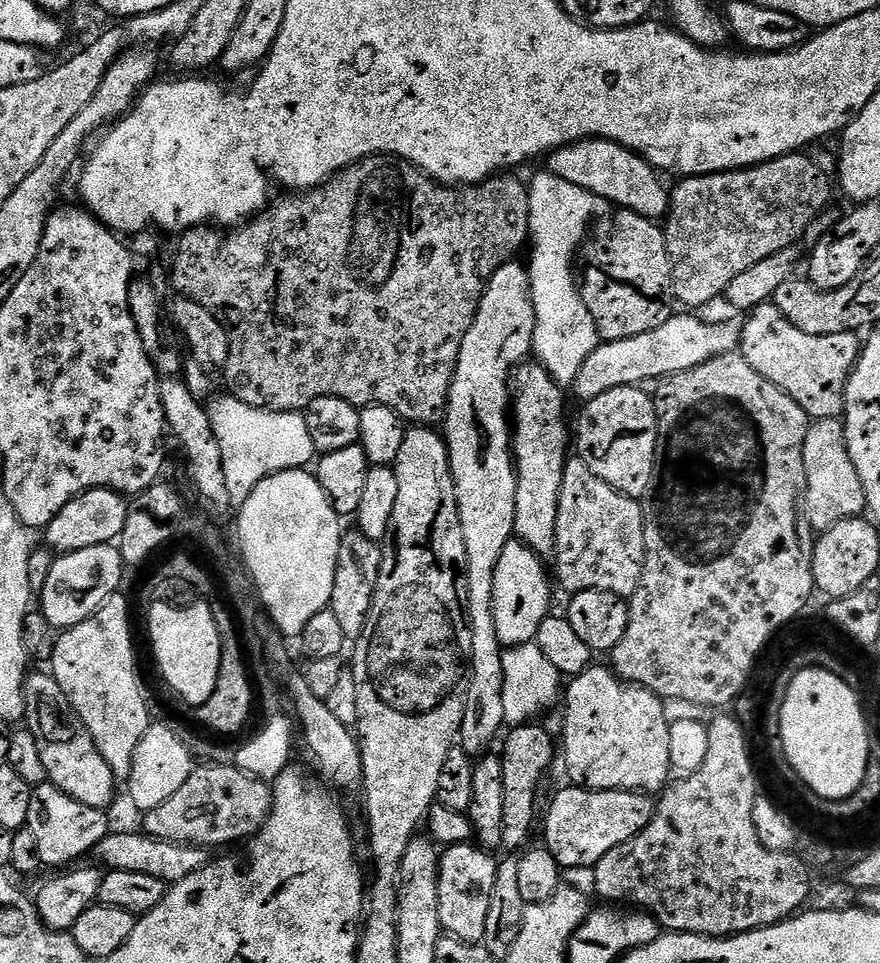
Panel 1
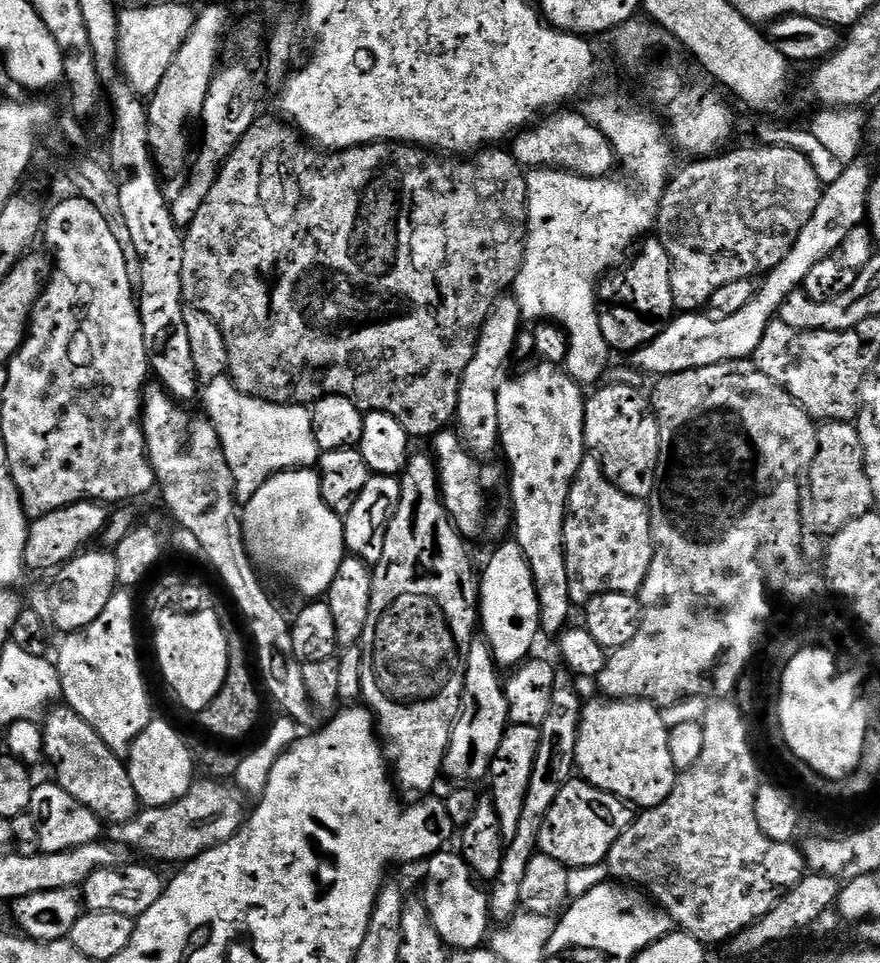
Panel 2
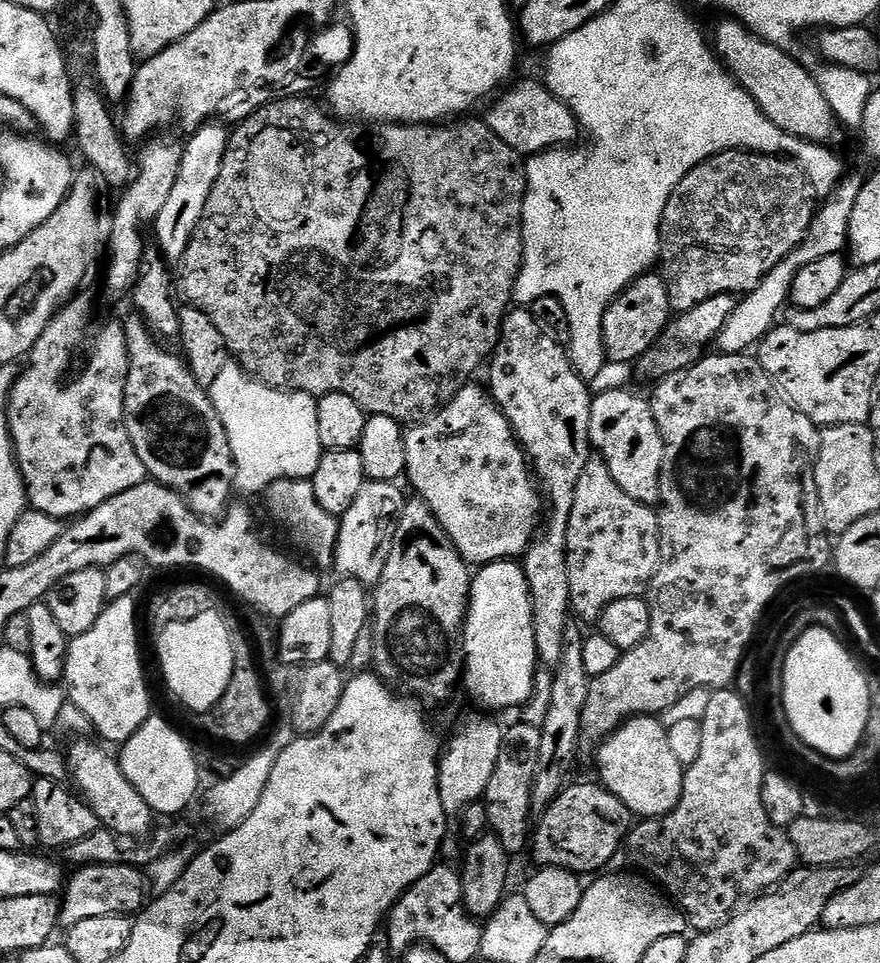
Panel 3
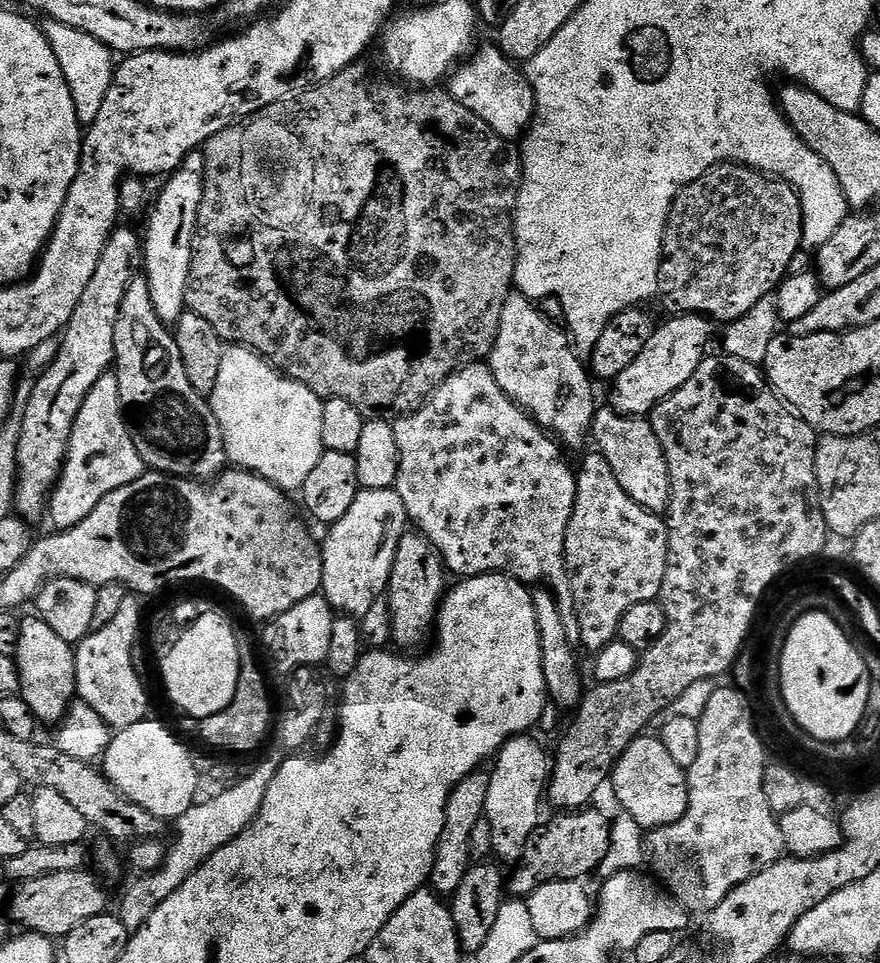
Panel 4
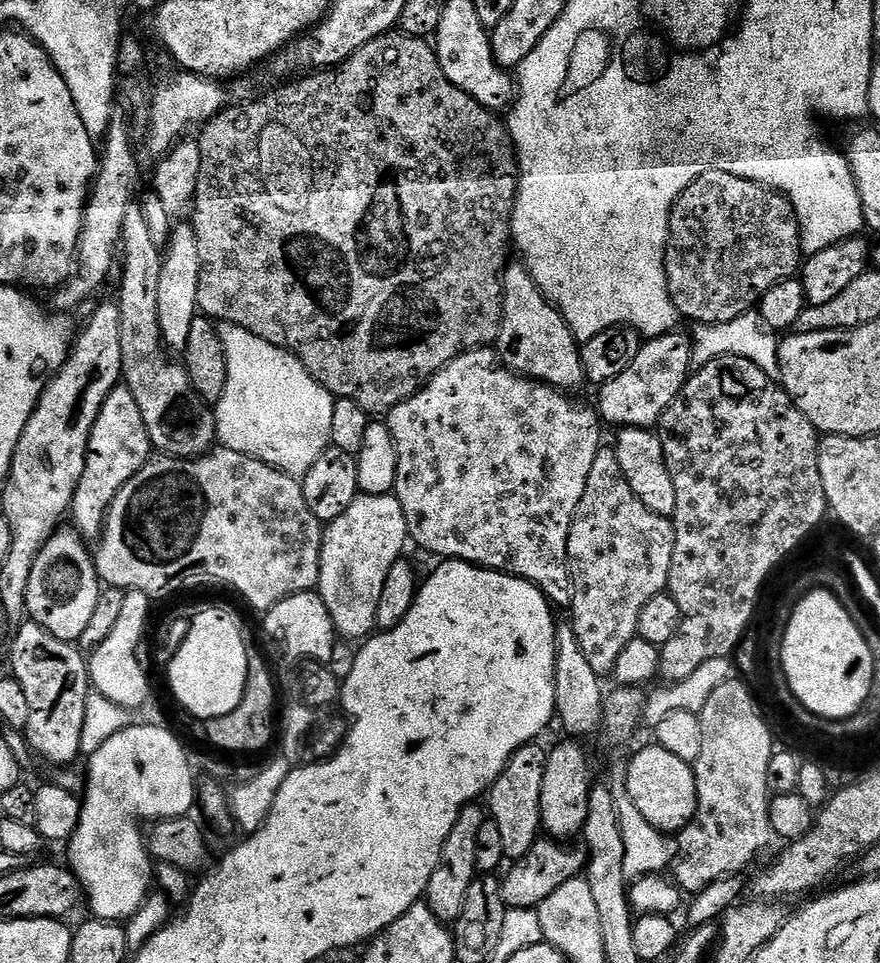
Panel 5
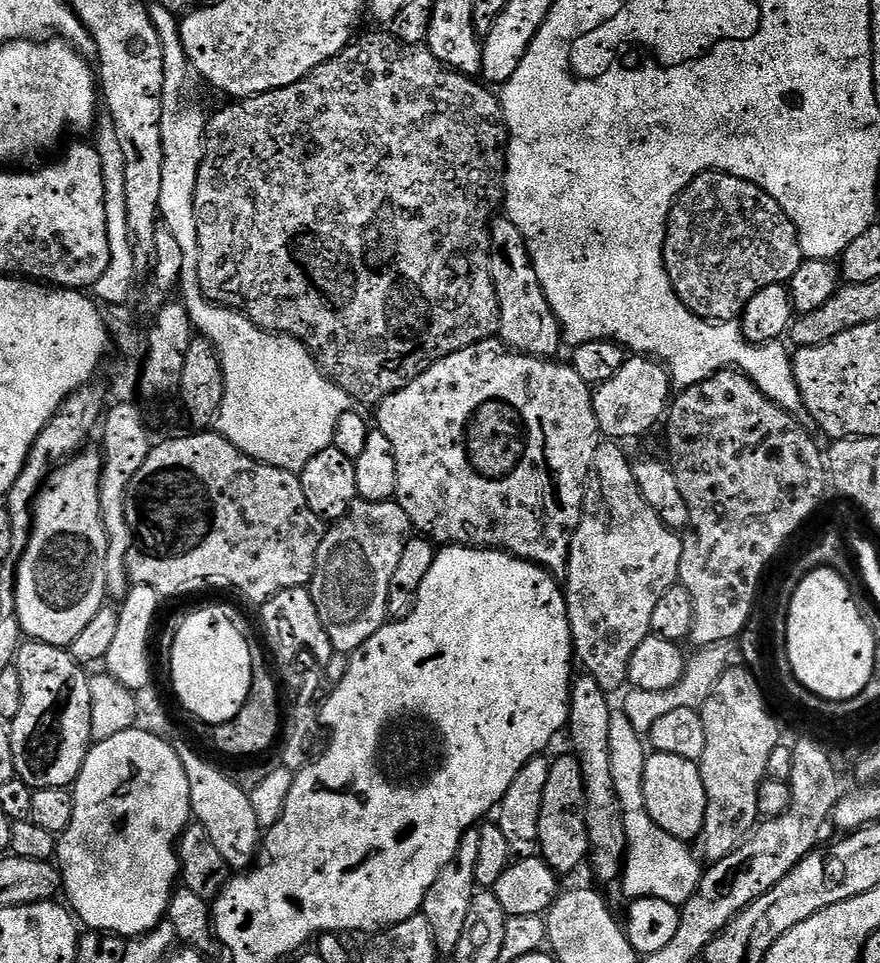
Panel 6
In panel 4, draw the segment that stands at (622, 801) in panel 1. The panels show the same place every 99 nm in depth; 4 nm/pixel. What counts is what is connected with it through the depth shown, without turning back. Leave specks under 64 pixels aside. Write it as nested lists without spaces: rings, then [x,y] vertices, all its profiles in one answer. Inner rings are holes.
[[[589,806],[583,810],[572,810],[567,814],[556,814],[553,820],[545,819],[536,833],[526,842],[523,860],[519,861],[516,873],[511,873],[506,888],[513,897],[527,898],[538,886],[555,880],[579,880],[599,869],[608,857],[612,842],[612,820]]]

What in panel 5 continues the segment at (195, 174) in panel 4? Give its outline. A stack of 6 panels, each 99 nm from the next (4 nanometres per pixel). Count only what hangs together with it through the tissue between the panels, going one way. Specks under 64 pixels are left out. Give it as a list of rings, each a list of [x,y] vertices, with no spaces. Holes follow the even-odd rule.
[[[178,223],[171,229],[166,251],[163,253],[162,276],[158,278],[158,326],[162,330],[164,347],[169,353],[182,354],[186,350],[186,338],[190,326],[196,321],[198,309],[198,242],[191,223]]]

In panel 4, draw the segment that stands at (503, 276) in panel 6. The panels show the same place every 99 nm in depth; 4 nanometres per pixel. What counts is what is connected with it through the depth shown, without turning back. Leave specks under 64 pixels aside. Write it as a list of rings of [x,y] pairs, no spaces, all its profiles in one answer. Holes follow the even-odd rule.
[[[514,294],[509,298],[502,312],[498,338],[486,363],[492,369],[498,386],[502,386],[504,393],[511,396],[541,428],[555,433],[565,449],[580,448],[589,443],[592,420],[598,407],[596,392],[592,389],[594,380],[585,361],[584,364],[580,361],[581,353],[574,347],[571,335],[561,325],[560,329],[558,325],[551,324],[536,308],[539,307],[527,296]]]

